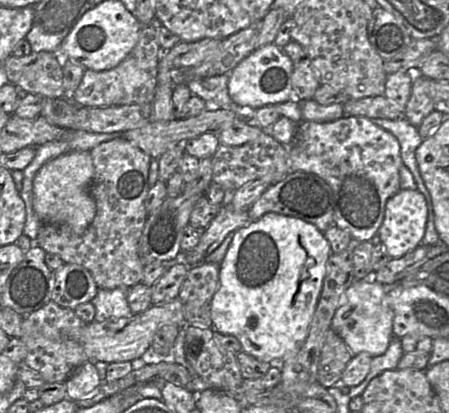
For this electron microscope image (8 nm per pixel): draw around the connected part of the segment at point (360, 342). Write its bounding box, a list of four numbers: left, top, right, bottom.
[331,278,394,357]

